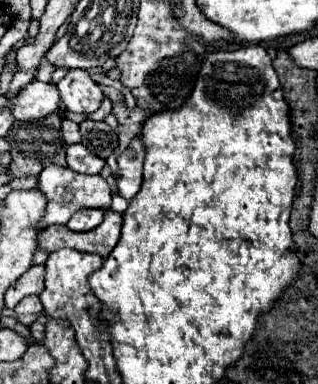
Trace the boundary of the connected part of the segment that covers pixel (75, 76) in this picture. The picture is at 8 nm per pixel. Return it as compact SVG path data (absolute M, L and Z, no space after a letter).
M69 69L69 73L57 83L57 89L65 107L73 113L91 115L105 99L101 87L83 69Z

